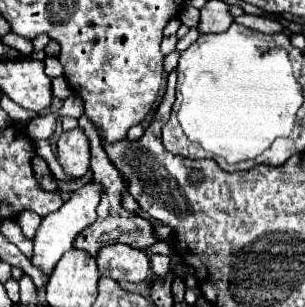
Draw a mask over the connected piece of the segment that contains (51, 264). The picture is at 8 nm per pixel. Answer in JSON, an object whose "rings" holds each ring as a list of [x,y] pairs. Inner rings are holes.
{"rings":[[[89,182],[89,184],[85,184],[83,188],[75,190],[75,192],[71,194],[71,198],[69,198],[57,212],[51,212],[51,214],[47,214],[47,216],[41,220],[41,226],[37,228],[37,234],[35,234],[35,238],[33,238],[35,248],[33,248],[31,264],[33,264],[35,268],[39,268],[39,270],[41,270],[43,274],[47,274],[47,276],[53,272],[57,260],[59,260],[67,250],[73,248],[75,236],[77,236],[83,228],[87,228],[89,224],[95,222],[95,218],[97,218],[95,208],[97,208],[99,202],[101,202],[101,194],[103,194],[103,186],[97,184],[97,182]]]}

